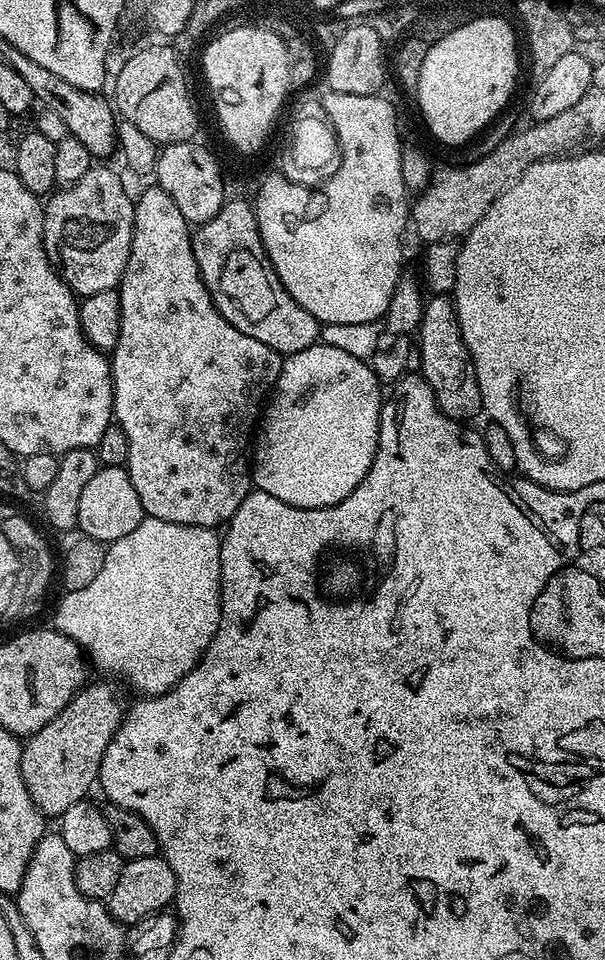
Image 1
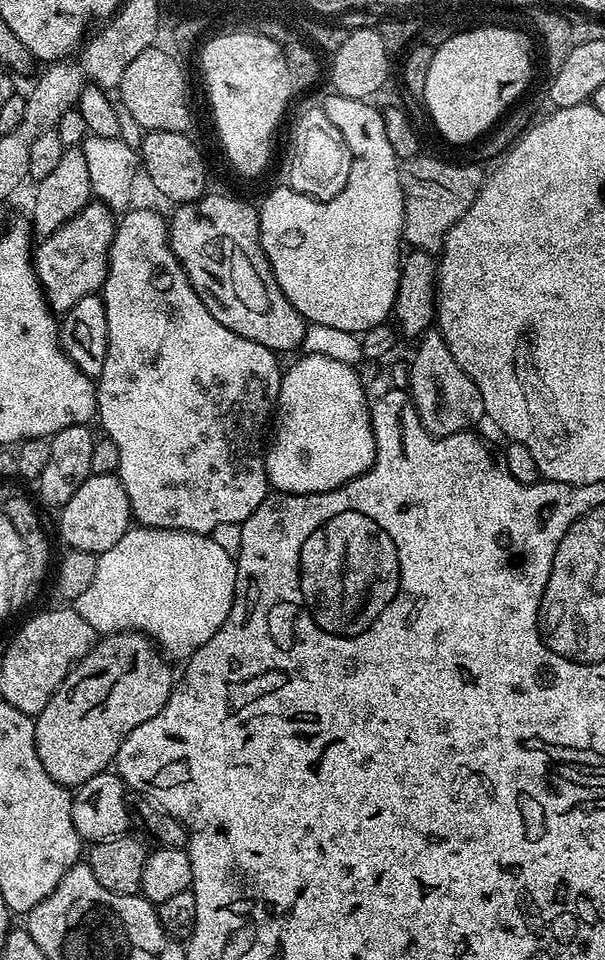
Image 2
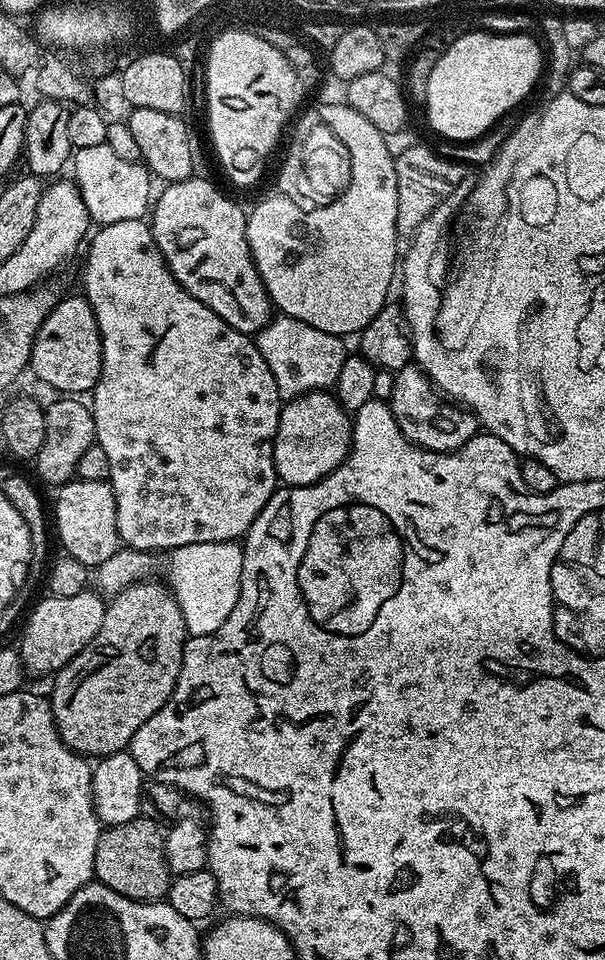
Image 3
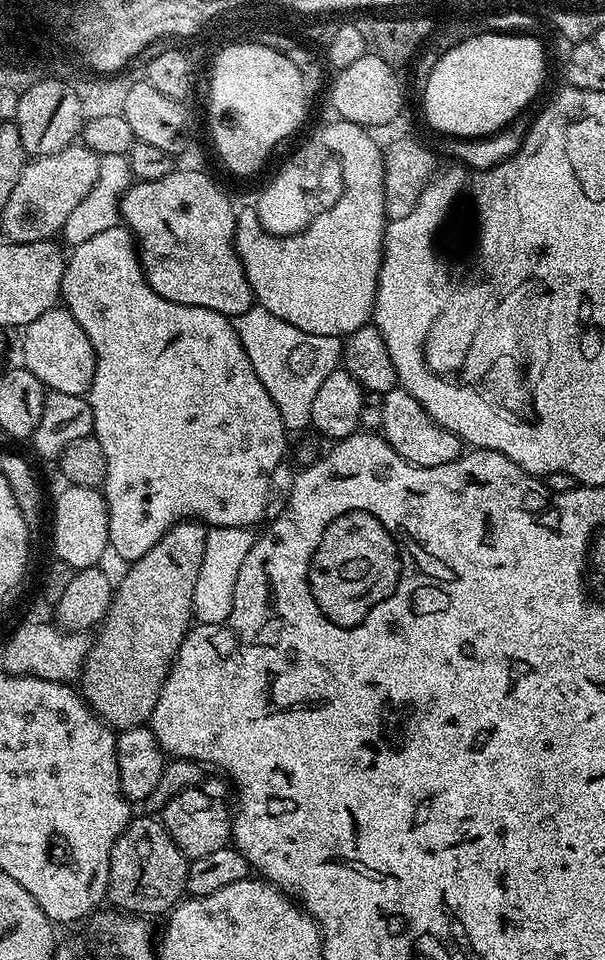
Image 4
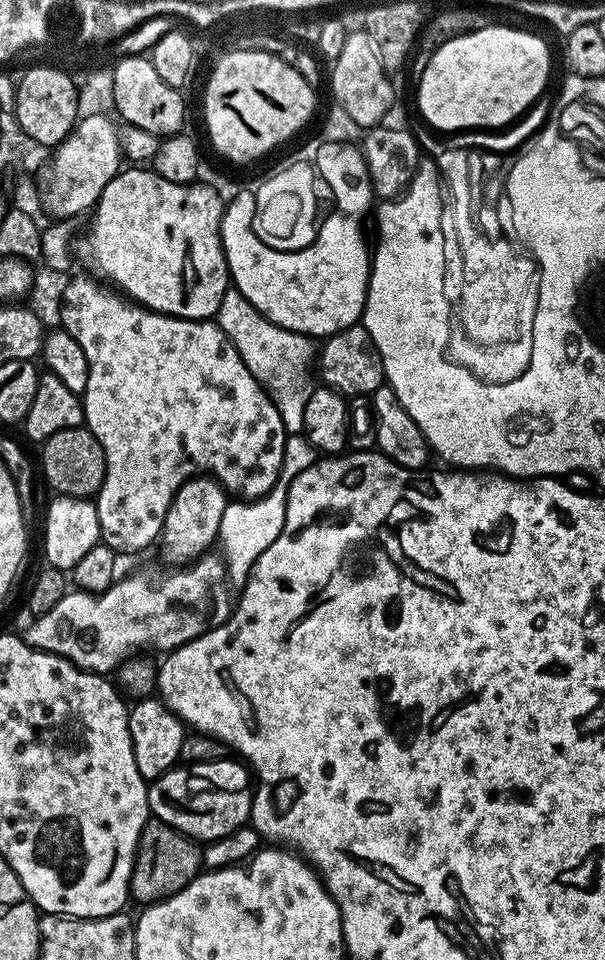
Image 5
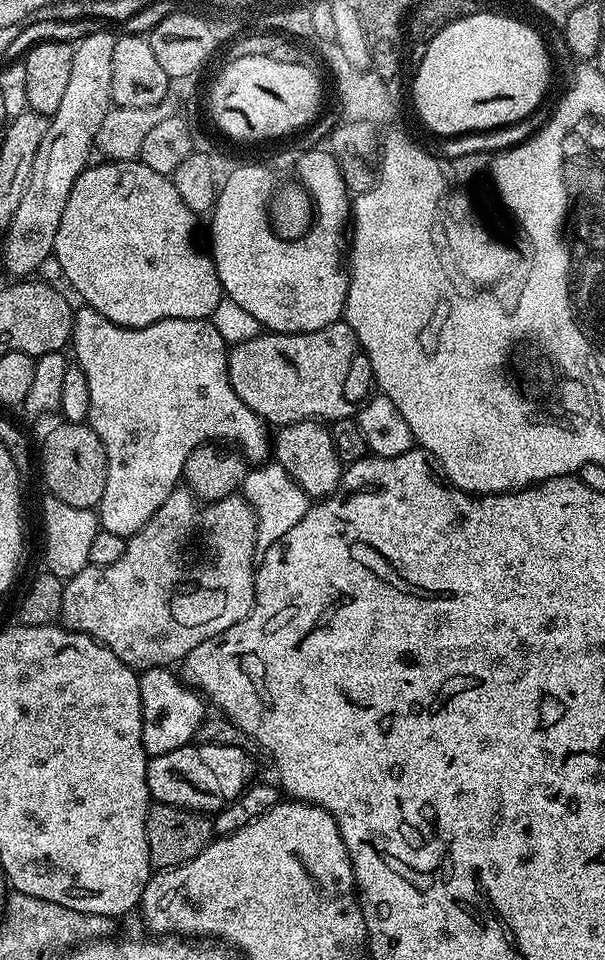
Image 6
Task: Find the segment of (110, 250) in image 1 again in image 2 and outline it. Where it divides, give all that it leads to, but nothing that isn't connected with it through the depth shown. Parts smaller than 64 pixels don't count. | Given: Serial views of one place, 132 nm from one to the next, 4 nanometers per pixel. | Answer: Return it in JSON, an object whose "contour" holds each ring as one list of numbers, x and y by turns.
{"contour":[[89,202,71,216,58,230,39,241,34,252,34,267,44,297,53,313,69,312,74,302,97,295,103,289,108,273,108,255,118,223,114,212,101,202]]}

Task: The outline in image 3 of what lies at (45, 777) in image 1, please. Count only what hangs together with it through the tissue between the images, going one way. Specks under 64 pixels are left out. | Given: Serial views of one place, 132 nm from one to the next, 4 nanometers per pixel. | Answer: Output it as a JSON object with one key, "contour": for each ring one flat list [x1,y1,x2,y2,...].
{"contour":[[152,578,142,580,115,593,107,601,98,634,94,634,94,638,66,667,55,673,56,685,52,688,50,703,56,729,64,745,85,758,125,751,134,734,138,734,138,726,142,726,146,718,154,718,154,714,166,706,178,682,184,645,190,639,186,618,182,618,182,610,167,583,155,584,154,581]]}

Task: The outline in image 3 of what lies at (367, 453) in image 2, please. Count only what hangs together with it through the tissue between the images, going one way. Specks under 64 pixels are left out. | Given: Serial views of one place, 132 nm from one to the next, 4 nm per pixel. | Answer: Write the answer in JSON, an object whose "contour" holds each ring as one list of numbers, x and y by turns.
{"contour":[[328,390,304,392,287,401,280,409,272,457,276,475,285,485,297,488,329,476,348,456,352,446,352,422,349,413]]}

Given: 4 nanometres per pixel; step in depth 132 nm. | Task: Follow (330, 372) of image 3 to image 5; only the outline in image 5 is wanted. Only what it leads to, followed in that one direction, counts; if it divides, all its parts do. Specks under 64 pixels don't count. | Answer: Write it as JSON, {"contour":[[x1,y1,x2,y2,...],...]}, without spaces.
{"contour":[[231,286,226,294,222,294,222,306,218,306,214,322,222,330,222,334,230,338,242,362,246,362,246,370,254,374,254,378,274,402,285,433,303,433,306,401,310,399,314,387,312,376,314,380,314,361,318,356,313,337,303,336,270,322,261,312,254,310,254,306,246,302,246,298,242,298,237,288]]}

